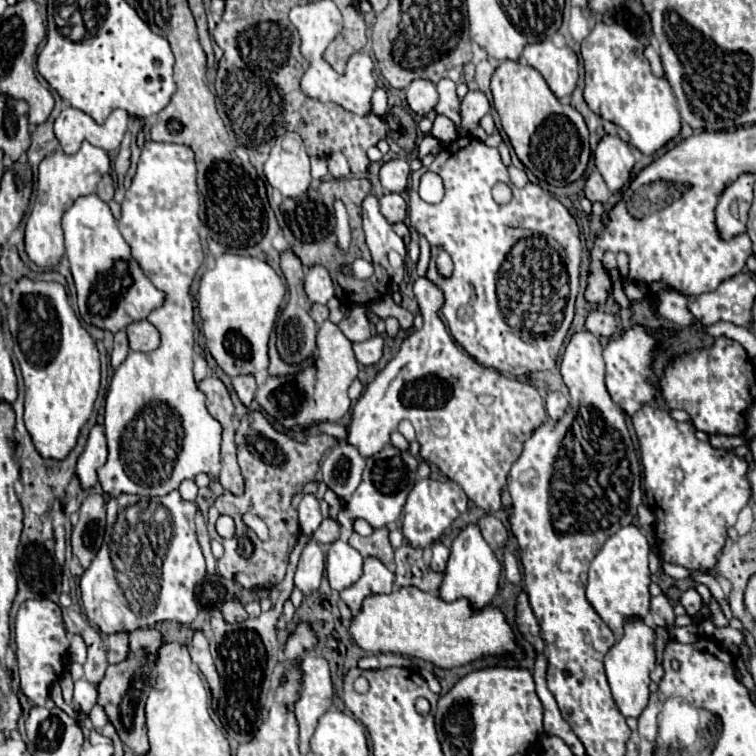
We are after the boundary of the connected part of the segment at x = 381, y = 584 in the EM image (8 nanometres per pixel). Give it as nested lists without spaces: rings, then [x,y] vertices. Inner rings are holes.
[[[366,557],[364,559],[364,573],[362,573],[362,577],[352,587],[344,589],[340,593],[340,597],[350,607],[350,611],[356,615],[362,609],[362,601],[368,595],[390,593],[392,585],[394,585],[394,573],[390,573],[380,559]]]

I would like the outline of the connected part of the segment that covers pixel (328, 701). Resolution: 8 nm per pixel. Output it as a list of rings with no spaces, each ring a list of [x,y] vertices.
[[[316,655],[304,657],[304,685],[296,703],[296,719],[300,723],[300,753],[310,751],[310,737],[314,735],[318,719],[332,705],[334,687],[330,679],[330,665]]]

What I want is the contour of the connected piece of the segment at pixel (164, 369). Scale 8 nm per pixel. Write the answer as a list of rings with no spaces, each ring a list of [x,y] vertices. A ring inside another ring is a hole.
[[[146,141],[142,155],[132,177],[132,185],[122,201],[122,217],[118,221],[120,233],[132,249],[132,257],[140,263],[152,283],[166,293],[166,301],[160,309],[152,311],[148,321],[162,333],[162,343],[156,351],[138,353],[130,351],[124,363],[116,369],[110,391],[106,395],[106,439],[108,439],[108,461],[98,469],[98,481],[106,495],[118,497],[120,493],[134,495],[166,495],[184,479],[194,479],[198,473],[212,473],[220,463],[220,423],[206,411],[204,395],[198,391],[192,375],[192,347],[194,347],[194,317],[192,317],[192,295],[190,285],[198,273],[204,251],[198,237],[198,187],[194,151],[186,145]]]

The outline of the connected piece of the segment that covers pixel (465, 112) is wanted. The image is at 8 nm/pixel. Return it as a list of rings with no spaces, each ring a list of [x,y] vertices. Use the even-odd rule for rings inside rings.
[[[470,89],[466,93],[466,97],[462,99],[462,107],[460,107],[460,137],[472,135],[474,129],[478,127],[480,119],[490,111],[490,103],[486,99],[486,95],[478,89]]]

